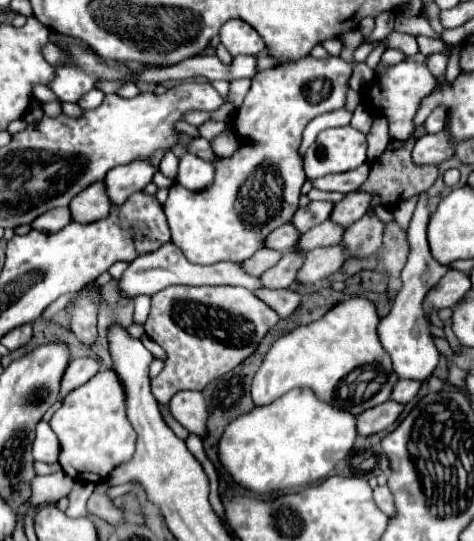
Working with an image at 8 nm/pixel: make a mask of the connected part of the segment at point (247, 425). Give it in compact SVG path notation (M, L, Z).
M291 390L283 398L273 404L253 408L251 412L235 418L223 432L219 440L219 464L229 474L229 478L249 492L257 496L271 494L275 490L289 490L297 486L309 486L321 478L325 478L335 464L347 456L355 442L355 418L351 414L343 414L325 402L319 402L311 390Z

